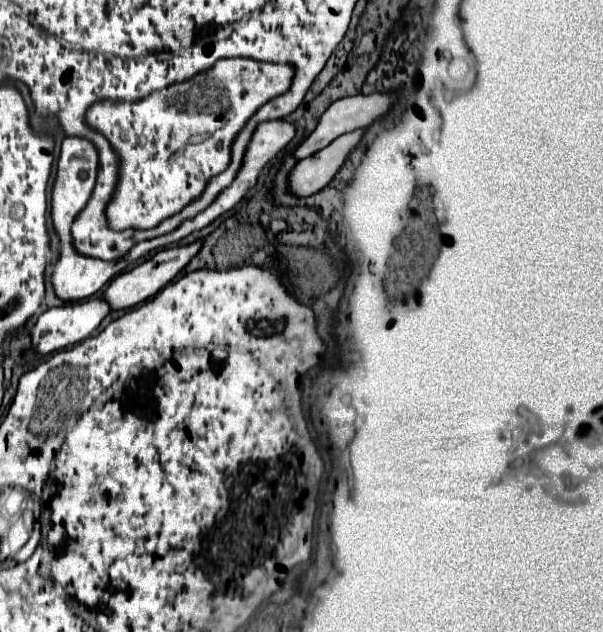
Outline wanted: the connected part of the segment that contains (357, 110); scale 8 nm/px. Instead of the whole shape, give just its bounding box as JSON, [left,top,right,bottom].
[294,93,396,159]

